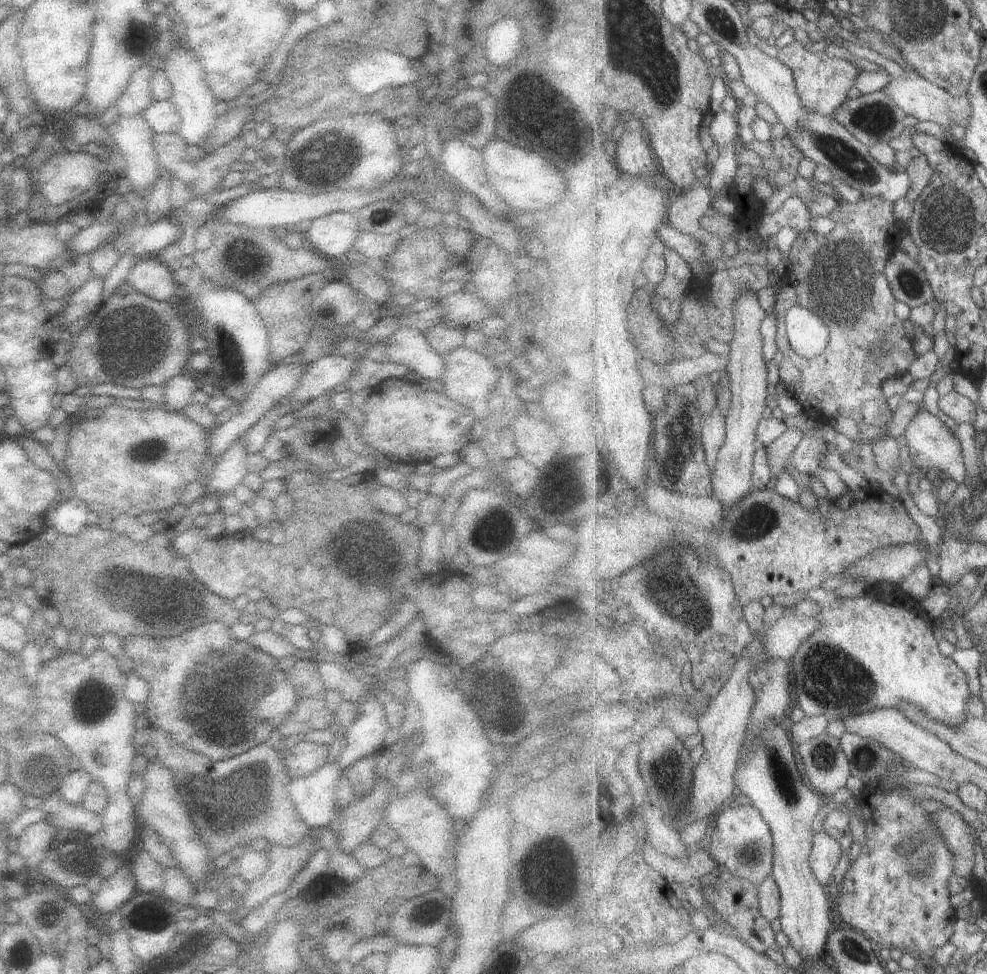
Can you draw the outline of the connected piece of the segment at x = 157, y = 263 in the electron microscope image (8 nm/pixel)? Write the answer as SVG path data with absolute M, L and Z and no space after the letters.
M146 257L136 263L131 268L127 281L136 292L157 301L166 301L172 297L178 285L175 272L157 257Z

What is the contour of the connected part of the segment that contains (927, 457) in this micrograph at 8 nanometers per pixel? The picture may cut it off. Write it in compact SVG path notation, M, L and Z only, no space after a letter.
M923 409L918 416L912 420L908 430L904 434L908 442L910 456L913 464L914 474L922 472L937 471L941 475L950 476L956 479L958 484L965 484L966 464L964 464L964 446L951 425L940 420L938 416L928 410Z

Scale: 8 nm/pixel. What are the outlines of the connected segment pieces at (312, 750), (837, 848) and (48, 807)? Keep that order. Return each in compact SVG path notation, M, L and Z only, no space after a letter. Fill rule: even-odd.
M300 742L282 754L284 766L291 779L306 778L314 774L326 764L326 758L328 746L320 746L314 742Z
M823 828L820 829L815 838L815 849L811 859L812 870L815 870L816 876L824 886L828 887L832 882L842 854L844 854L843 844Z
M54 790L50 794L47 795L48 798L43 798L46 802L42 804L42 808L48 812L46 814L48 822L52 822L54 826L58 824L56 828L86 832L90 836L102 832L103 818L100 818L101 815L96 816L94 812L84 810L83 802L80 804L68 802L60 790ZM56 808L58 808L58 818L56 818Z

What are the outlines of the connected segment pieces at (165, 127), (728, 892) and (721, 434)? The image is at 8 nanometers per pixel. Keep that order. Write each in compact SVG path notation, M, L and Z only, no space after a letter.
M171 100L152 102L143 115L155 134L178 134L181 131L181 116Z
M719 864L718 868L710 873L710 876L704 878L704 894L710 902L714 902L716 912L726 922L729 922L739 932L740 938L746 940L754 950L765 953L772 948L778 948L772 921L766 918L761 910L759 885L754 884L751 880L738 878L726 866Z
M719 404L712 414L703 416L704 450L707 451L708 466L716 470L719 454L728 438L728 414L722 413Z

